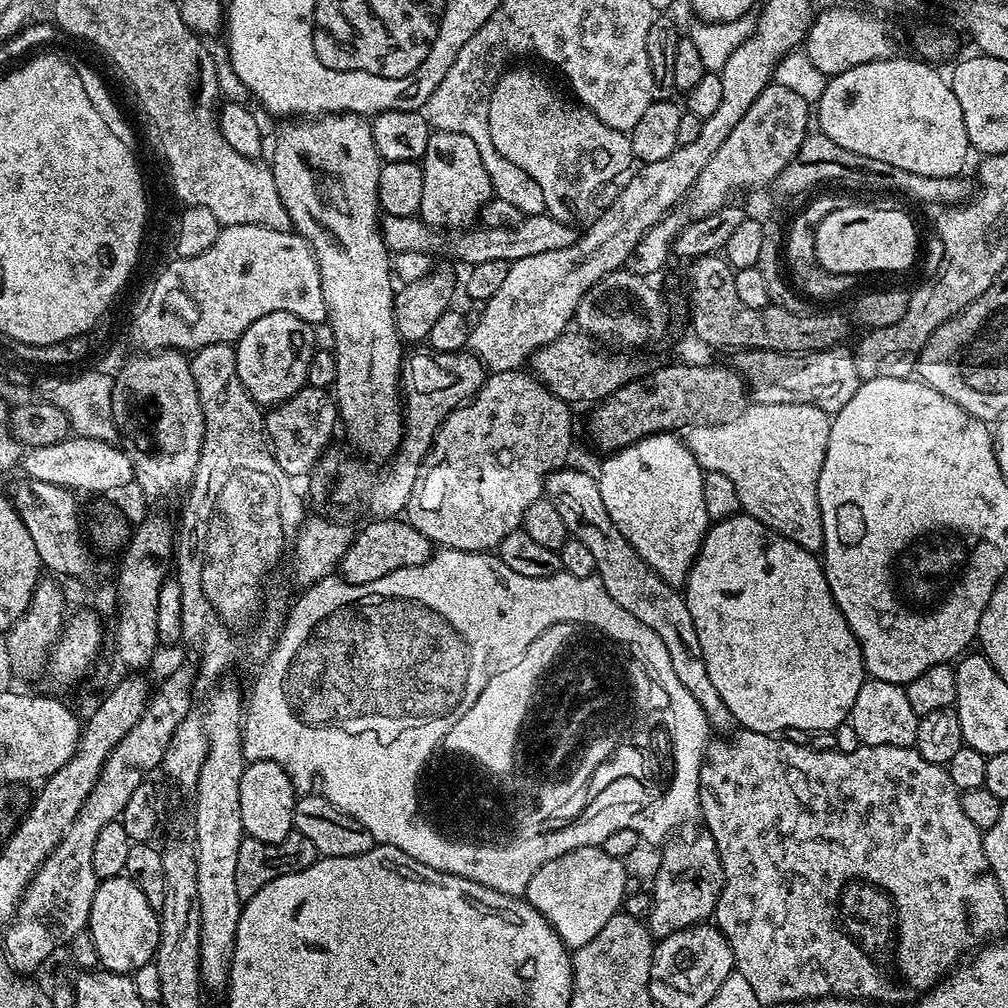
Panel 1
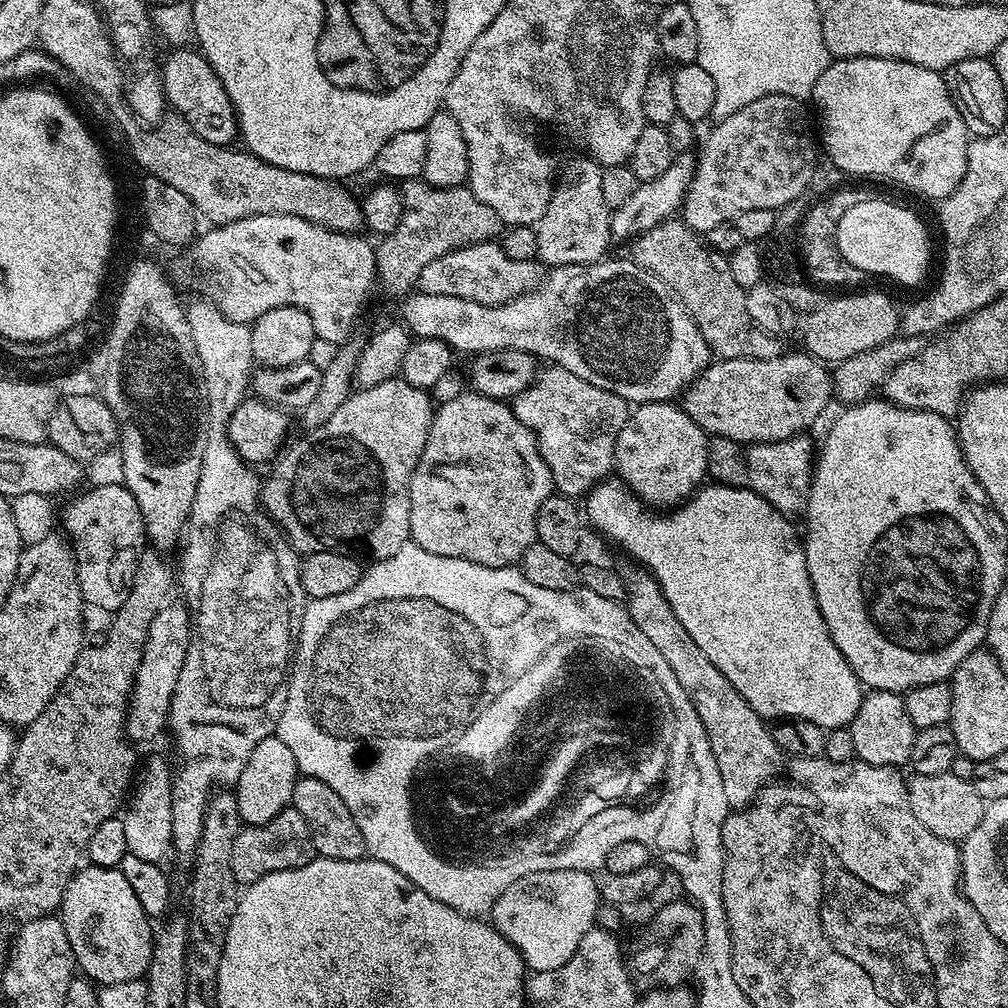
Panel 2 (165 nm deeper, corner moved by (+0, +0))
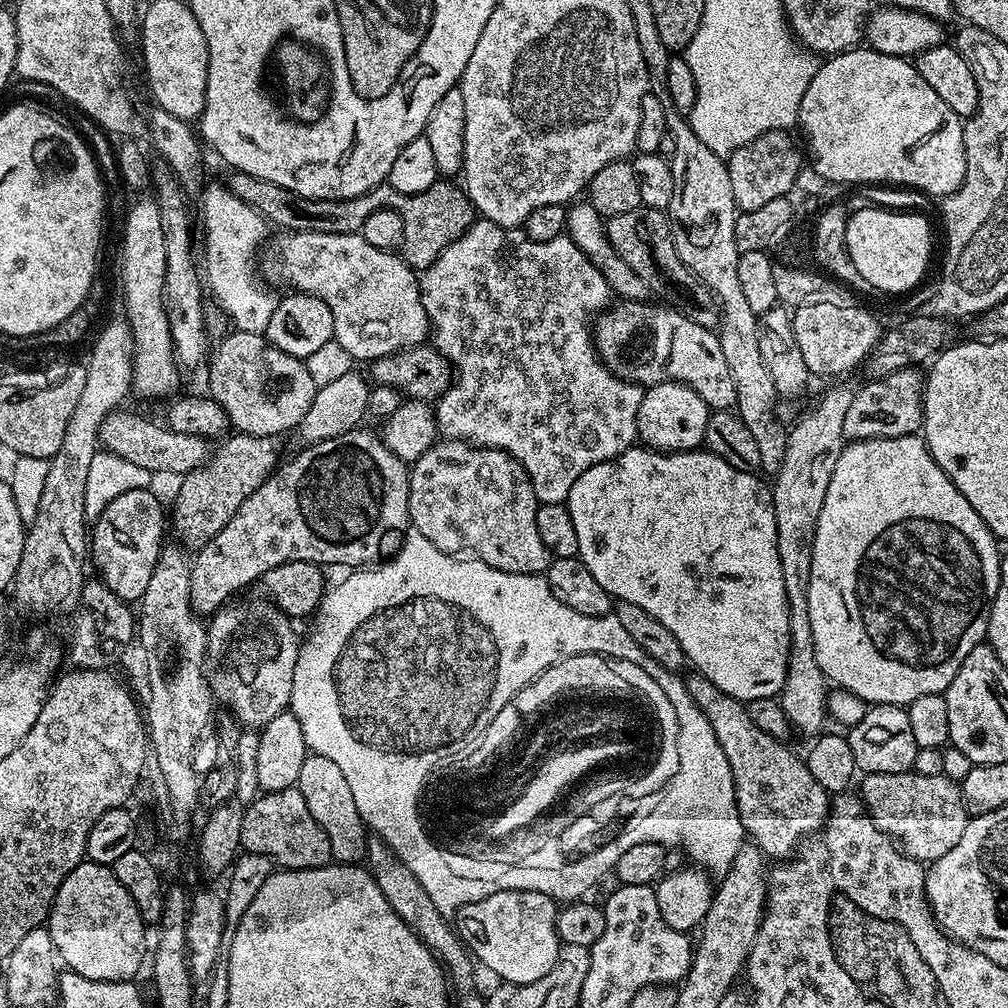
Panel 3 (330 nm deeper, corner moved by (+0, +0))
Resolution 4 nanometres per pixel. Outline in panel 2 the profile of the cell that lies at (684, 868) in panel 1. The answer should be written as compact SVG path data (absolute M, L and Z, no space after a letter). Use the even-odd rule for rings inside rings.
M681 898L664 904L656 912L656 917L648 924L648 933L644 936L644 945L636 952L636 957L631 957L630 968L634 973L634 983L637 989L648 990L653 986L657 988L676 988L688 982L699 969L702 950L704 949L703 914L692 900Z

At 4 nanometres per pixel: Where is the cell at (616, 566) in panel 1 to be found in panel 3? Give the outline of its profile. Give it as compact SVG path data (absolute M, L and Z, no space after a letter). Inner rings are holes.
M699 674L687 677L686 683L690 698L694 698L713 727L714 738L718 738L733 771L734 798L745 833L751 843L763 850L765 857L773 856L776 862L787 861L805 838L824 827L830 811L830 793L810 774L805 761L787 748L787 743L770 738L770 734L750 722L748 709L741 701L718 690L714 682Z

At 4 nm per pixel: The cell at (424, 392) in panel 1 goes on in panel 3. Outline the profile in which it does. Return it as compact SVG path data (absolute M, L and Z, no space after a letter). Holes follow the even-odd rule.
M364 426L351 428L346 434L338 434L329 440L319 440L316 444L301 447L301 452L293 460L286 461L287 459L285 459L269 476L266 483L258 486L258 490L254 490L254 494L246 497L242 506L234 514L234 518L230 518L230 522L226 522L226 526L222 526L222 530L218 530L218 534L214 538L210 538L210 542L206 542L206 546L198 549L191 561L192 573L190 574L190 602L197 614L204 618L211 617L212 613L217 612L221 606L229 603L235 597L232 595L239 588L244 588L247 584L254 583L255 580L257 583L274 566L282 566L282 562L310 562L321 566L349 564L349 569L356 570L361 566L372 566L377 562L383 562L400 551L405 535L410 528L408 518L408 473L410 468L384 445L383 439L377 433L375 436L374 433L367 432L366 428Z

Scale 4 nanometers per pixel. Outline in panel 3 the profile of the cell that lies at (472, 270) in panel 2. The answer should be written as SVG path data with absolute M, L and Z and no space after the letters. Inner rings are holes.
M480 218L473 222L456 241L446 246L446 250L438 254L438 258L429 268L423 269L419 282L420 301L428 315L431 339L435 348L448 359L454 373L452 385L434 404L436 426L441 437L463 440L464 443L474 444L478 448L497 448L510 453L526 470L540 504L565 503L574 482L578 482L578 478L582 478L582 474L586 474L590 466L598 466L602 462L612 460L637 443L636 419L638 406L642 406L644 388L639 384L632 384L629 380L618 378L596 355L594 332L590 325L597 314L609 307L610 289L606 278L595 268L594 262L586 258L582 250L578 250L576 243L567 234L550 242L534 242L524 233L523 227L503 228Z

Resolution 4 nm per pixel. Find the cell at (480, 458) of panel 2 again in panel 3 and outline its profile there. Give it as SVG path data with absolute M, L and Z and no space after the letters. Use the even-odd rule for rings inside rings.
M441 439L422 458L411 465L408 473L408 518L411 527L426 542L449 554L471 554L494 570L510 574L539 576L547 573L553 556L542 546L538 534L538 501L526 470L508 452L497 448L478 448L463 440Z

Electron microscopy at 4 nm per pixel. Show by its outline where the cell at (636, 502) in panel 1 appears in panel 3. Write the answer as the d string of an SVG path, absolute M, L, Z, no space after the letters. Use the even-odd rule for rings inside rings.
M667 380L644 388L642 406L638 406L636 435L643 447L655 448L657 452L690 452L703 445L709 415L708 403L689 384Z

